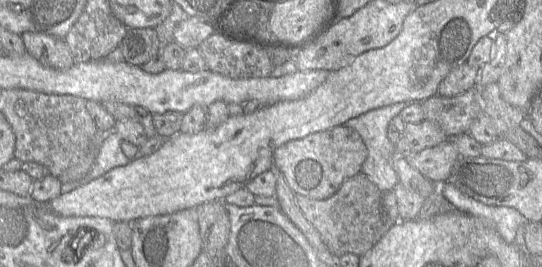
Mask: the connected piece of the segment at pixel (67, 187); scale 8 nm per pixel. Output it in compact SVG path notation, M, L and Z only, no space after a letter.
M115 131L108 132L90 171L80 180L63 183L61 185L61 193L68 193L104 175L115 167L129 164L131 159L123 153L121 149L122 141L123 139Z

